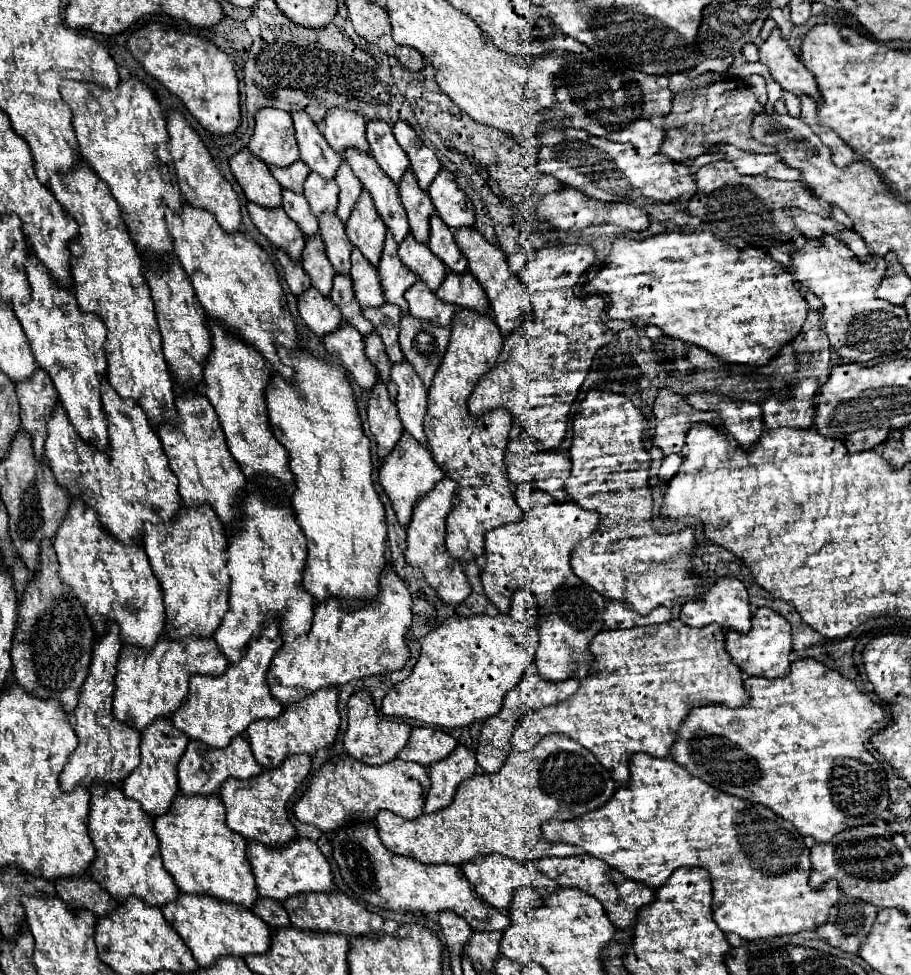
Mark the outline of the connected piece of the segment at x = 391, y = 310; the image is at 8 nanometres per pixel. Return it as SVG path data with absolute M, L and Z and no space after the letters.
M384 304L380 308L368 308L362 310L364 318L368 318L374 326L374 332L382 338L386 354L390 358L390 362L402 362L402 350L398 346L398 330L400 330L400 308L392 306L392 304Z

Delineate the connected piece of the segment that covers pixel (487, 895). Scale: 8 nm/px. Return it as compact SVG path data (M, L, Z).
M490 854L490 858L478 858L476 862L466 862L462 866L462 870L464 870L466 878L470 880L470 884L474 886L476 894L484 902L488 902L488 904L492 904L492 906L496 906L500 910L508 910L512 906L516 890L520 890L524 886L532 886L534 890L548 890L548 888L556 890L558 888L558 882L554 882L552 878L548 878L546 874L536 870L534 866L524 864L524 862L514 862L514 860L504 858L500 854L496 854L496 856Z

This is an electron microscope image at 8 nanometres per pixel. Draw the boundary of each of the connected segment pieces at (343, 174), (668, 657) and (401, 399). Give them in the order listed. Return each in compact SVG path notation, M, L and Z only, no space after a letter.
M342 162L336 176L334 176L338 188L340 188L340 204L338 204L338 210L336 210L336 216L346 222L360 198L360 192L362 192L362 184L360 180L352 174L352 168Z
M650 624L650 626L632 626L628 630L600 632L592 642L590 650L596 658L592 674L586 676L580 688L568 696L564 702L542 708L534 714L528 714L514 730L510 746L514 752L532 750L548 734L564 734L584 748L588 748L596 760L610 770L612 780L626 784L630 780L630 756L636 752L646 752L654 758L670 758L672 742L678 738L680 724L688 716L690 708L720 704L728 708L740 708L750 704L750 696L742 686L740 668L730 662L724 650L724 628L716 624L690 628L686 624Z
M402 362L400 366L392 366L392 380L398 386L396 406L398 406L398 416L402 420L404 430L410 436L414 436L422 446L428 446L426 434L422 430L422 420L426 416L428 390L420 382L420 378L412 370L412 366L408 366L406 362Z

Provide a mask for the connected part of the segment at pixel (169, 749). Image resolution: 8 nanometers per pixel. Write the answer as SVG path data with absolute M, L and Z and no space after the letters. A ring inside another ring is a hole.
M170 718L166 720L156 720L152 726L148 726L148 730L144 730L142 734L142 742L140 742L140 750L142 750L142 762L138 766L136 772L132 772L124 784L122 784L122 792L124 796L136 800L142 810L156 818L168 812L168 808L172 806L172 800L178 794L178 760L182 758L184 750L188 746L188 738L184 738L184 734L180 734L172 724Z

